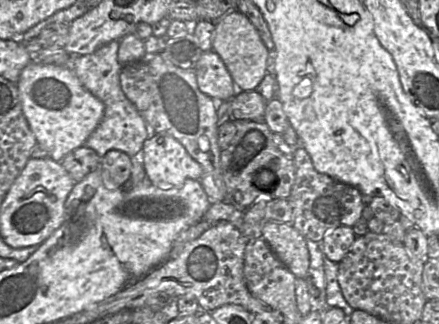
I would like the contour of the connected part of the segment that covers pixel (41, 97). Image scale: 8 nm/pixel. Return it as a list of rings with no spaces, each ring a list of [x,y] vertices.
[[[30,62],[22,70],[16,85],[30,129],[38,145],[41,145],[48,152],[48,157],[54,161],[60,162],[69,152],[84,146],[103,117],[103,102],[86,90],[77,76],[64,66]]]

